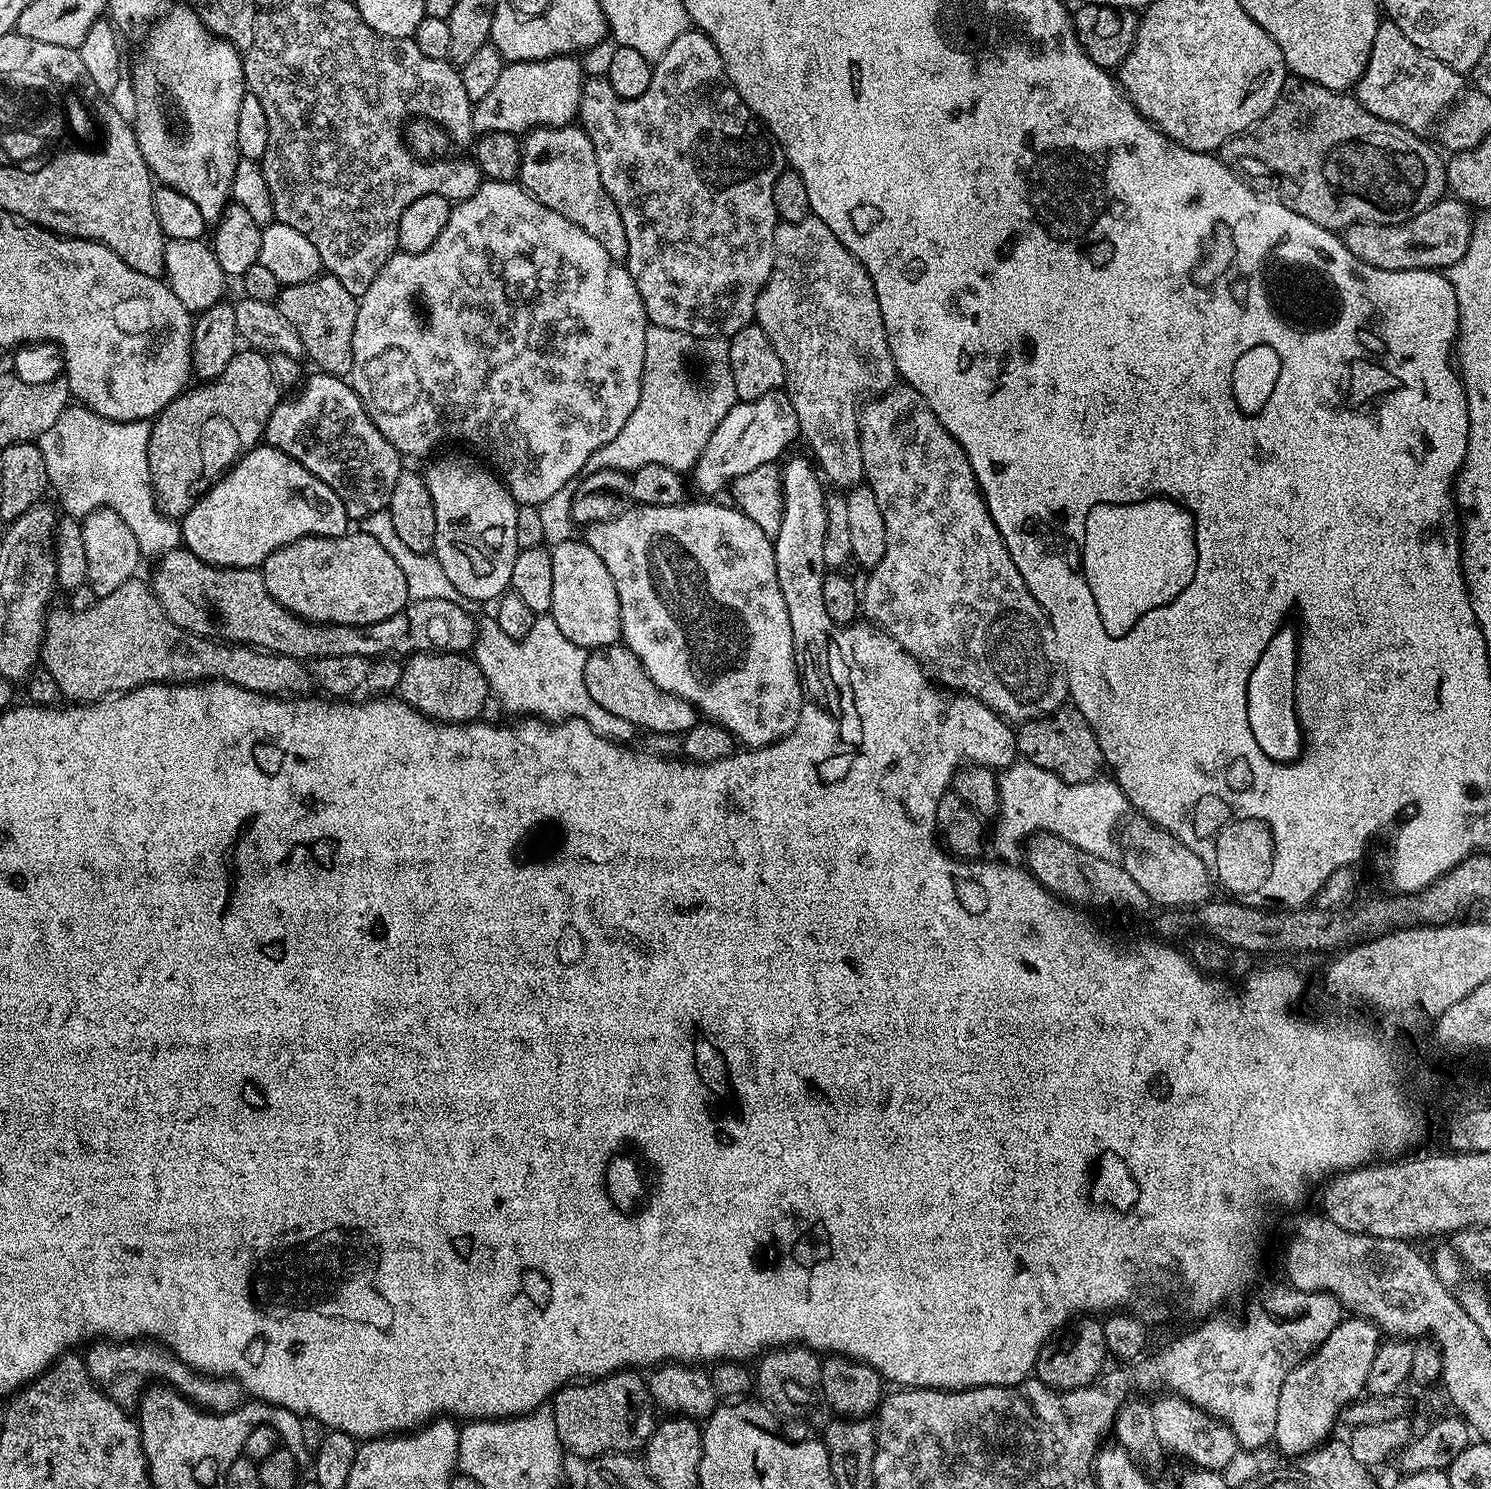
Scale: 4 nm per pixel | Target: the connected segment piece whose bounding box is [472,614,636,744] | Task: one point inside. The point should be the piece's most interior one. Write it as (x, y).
(542, 675)

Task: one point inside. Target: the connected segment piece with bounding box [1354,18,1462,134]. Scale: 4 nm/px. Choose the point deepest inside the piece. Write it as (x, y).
(1402, 84)

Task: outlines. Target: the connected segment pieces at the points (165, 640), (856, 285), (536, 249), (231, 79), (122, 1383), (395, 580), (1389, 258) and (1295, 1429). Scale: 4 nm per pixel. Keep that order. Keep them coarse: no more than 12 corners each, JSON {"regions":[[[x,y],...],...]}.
{"regions":[[[140,578],[49,611],[68,702],[225,680],[304,694],[301,661],[182,630]],[[777,223],[754,320],[829,485],[864,480],[862,401],[898,380],[870,274]],[[485,179],[359,297],[401,457],[517,505],[634,414],[649,323],[586,230]],[[195,7],[132,68],[140,158],[216,222],[244,62]],[[100,1338],[83,1358],[125,1410],[153,1382],[206,1412],[246,1400],[235,1378],[201,1374],[156,1342]],[[361,530],[307,536],[262,565],[313,624],[366,626],[410,603],[393,555]],[[1441,198],[1401,224],[1343,229],[1378,270],[1446,270],[1474,227],[1464,201]],[[1341,1319],[1286,1374],[1274,1444],[1299,1458],[1361,1399],[1382,1333]]]}

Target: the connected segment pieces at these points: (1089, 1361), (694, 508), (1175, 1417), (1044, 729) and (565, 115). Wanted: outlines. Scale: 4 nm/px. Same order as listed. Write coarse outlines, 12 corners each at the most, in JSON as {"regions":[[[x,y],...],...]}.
{"regions":[[[1069,1323],[1042,1346],[1034,1376],[1056,1392],[1097,1383],[1103,1323]],[[724,504],[594,522],[620,635],[745,749],[798,726],[773,537]],[[1189,1400],[1151,1401],[1165,1453],[1223,1473],[1238,1445]],[[1074,706],[1015,729],[1023,759],[1067,784],[1095,780],[1104,755]],[[575,55],[505,63],[475,101],[477,133],[565,128],[586,71]]]}

